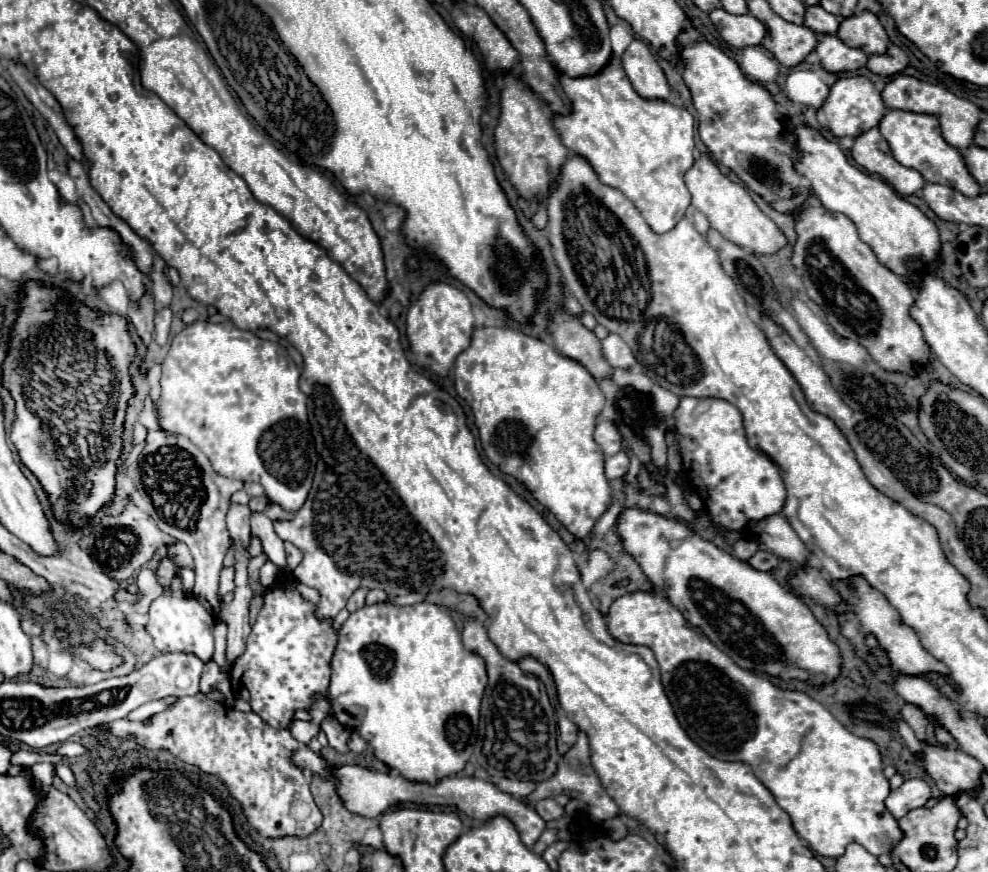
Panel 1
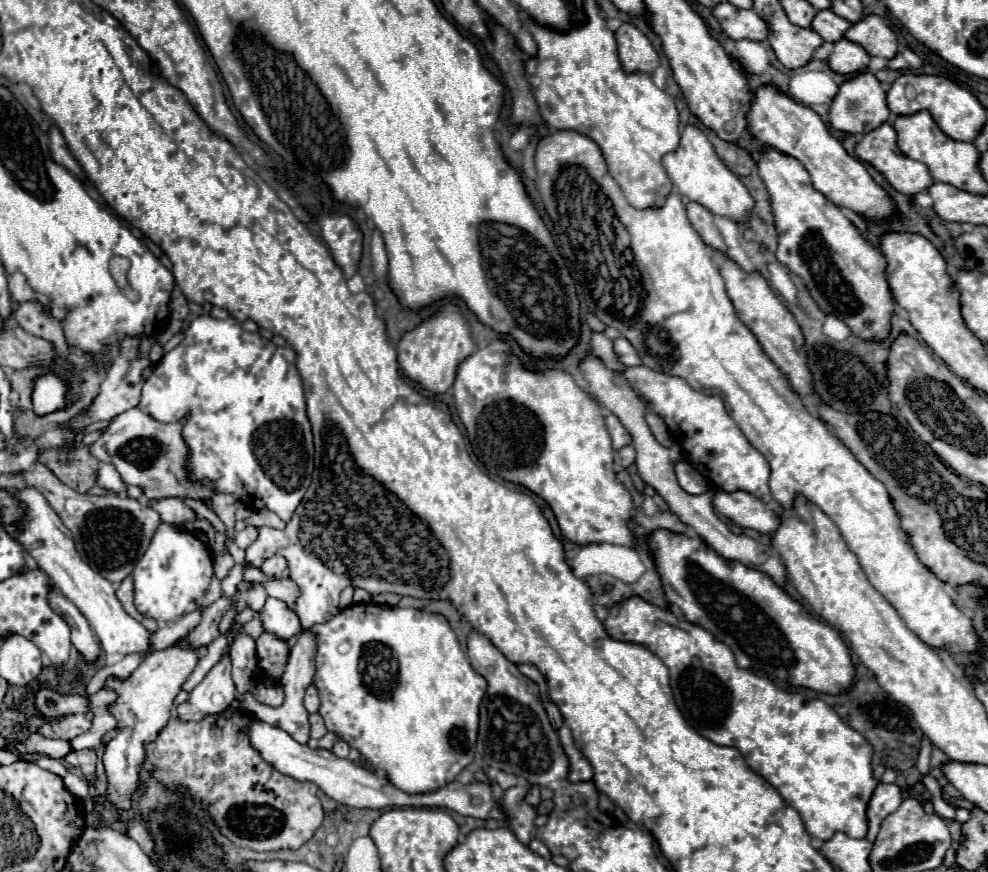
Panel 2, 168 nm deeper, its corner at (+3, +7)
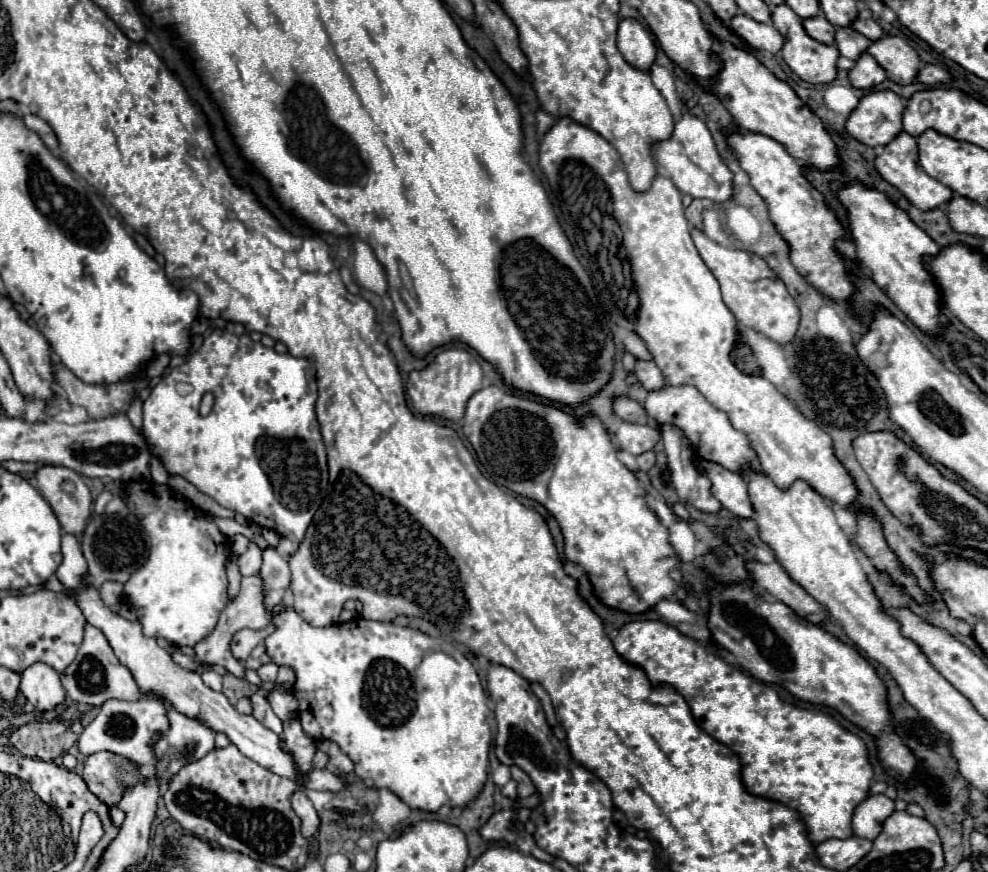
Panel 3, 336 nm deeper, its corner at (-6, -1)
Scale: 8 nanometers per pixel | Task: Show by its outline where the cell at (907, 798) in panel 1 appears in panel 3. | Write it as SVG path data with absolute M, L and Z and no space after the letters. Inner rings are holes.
M869 795L865 801L861 801L851 819L851 829L857 837L873 839L881 831L881 825L889 813L895 811L895 803L885 795Z

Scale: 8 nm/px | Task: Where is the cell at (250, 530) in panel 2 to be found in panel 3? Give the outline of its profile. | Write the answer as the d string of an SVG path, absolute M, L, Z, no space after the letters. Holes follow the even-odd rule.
M251 543L249 549L247 549L247 553L243 553L243 555L237 557L237 565L239 565L241 575L253 575L253 573L257 573L259 567L261 567L261 549L255 543Z

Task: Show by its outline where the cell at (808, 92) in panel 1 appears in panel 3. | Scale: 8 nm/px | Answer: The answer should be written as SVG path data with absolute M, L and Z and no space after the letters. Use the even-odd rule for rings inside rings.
M829 85L825 89L823 101L831 111L841 113L843 117L849 117L851 111L859 105L861 93L857 89L849 89L849 87L843 87L843 85Z

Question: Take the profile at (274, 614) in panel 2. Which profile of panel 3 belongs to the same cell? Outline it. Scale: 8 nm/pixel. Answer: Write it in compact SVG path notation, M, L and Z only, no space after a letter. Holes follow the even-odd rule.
M285 607L277 617L275 617L275 627L277 631L273 635L269 635L265 639L265 647L267 653L271 657L271 661L275 665L287 665L293 669L295 673L295 685L293 685L293 695L299 703L297 707L297 719L305 731L305 735L309 735L315 741L323 741L329 739L333 743L339 745L339 749L353 761L355 769L353 773L367 781L373 781L375 789L389 789L393 793L397 793L397 797L401 797L401 801L405 801L411 809L419 809L419 811L439 811L443 805L447 807L467 807L483 789L485 781L487 781L487 767L489 767L489 747L491 747L491 729L495 725L495 715L489 709L489 701L487 695L483 691L483 685L477 677L477 671L473 669L473 665L469 663L469 659L455 651L453 643L443 641L443 639L435 639L429 637L417 629L409 629L409 627L395 627L393 623L383 623L383 621L367 621L367 619L353 619L347 623L335 623L329 627L313 627L307 621L303 621L301 617L297 617L297 613L291 607Z

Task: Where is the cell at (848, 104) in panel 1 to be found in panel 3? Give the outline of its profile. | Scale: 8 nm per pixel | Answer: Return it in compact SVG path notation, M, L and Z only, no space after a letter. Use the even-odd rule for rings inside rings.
M873 91L847 119L847 131L869 147L883 147L901 131L905 103L893 91Z

